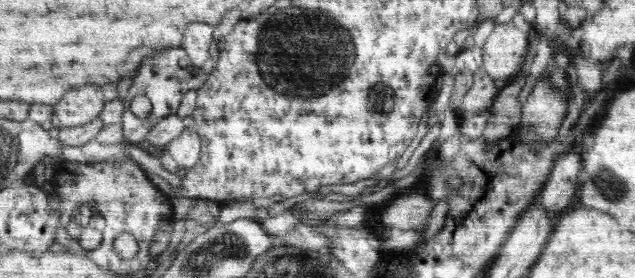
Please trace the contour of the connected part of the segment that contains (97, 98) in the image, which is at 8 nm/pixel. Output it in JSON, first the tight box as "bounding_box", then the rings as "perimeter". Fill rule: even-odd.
{"bounding_box":[54,84,105,127],"perimeter":[[[87,84],[60,97],[54,105],[54,113],[60,121],[61,127],[80,126],[99,117],[105,105],[101,86]]]}

